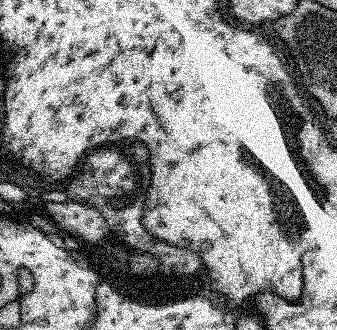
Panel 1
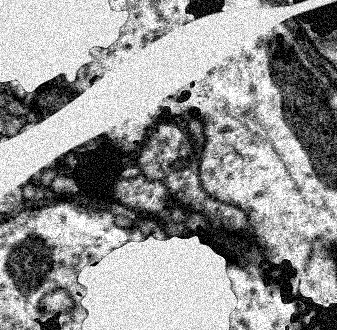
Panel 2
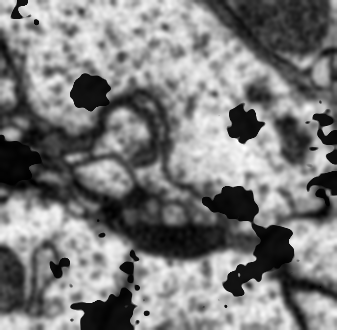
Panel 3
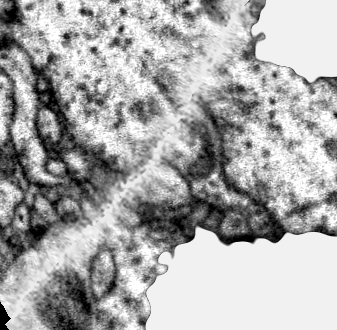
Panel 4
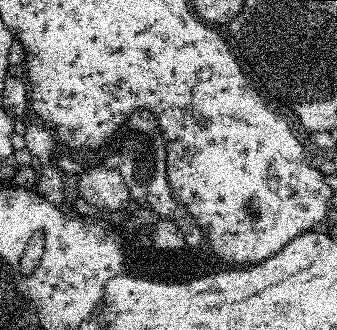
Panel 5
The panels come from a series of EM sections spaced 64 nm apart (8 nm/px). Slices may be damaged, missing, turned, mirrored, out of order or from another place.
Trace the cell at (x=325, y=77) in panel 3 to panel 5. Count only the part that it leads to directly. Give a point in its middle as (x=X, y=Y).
(x=323, y=140)

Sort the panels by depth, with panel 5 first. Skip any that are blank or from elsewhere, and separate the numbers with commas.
5, 4, 3, 1, 2

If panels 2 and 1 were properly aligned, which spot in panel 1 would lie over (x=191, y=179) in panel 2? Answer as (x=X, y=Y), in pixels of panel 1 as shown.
(x=130, y=218)

